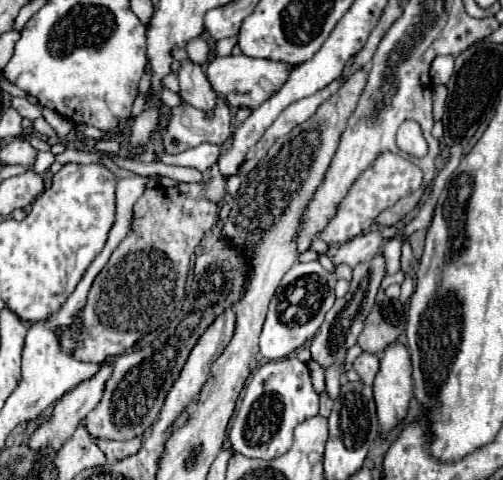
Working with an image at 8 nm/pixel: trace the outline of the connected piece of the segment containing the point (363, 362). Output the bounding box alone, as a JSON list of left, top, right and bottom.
[354,352,380,384]

